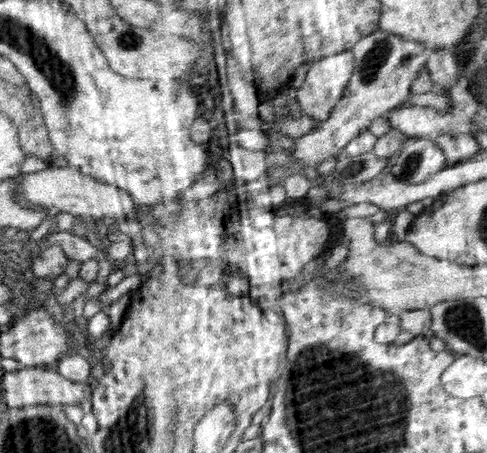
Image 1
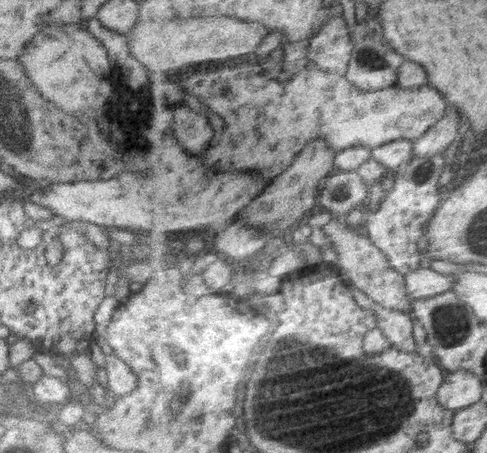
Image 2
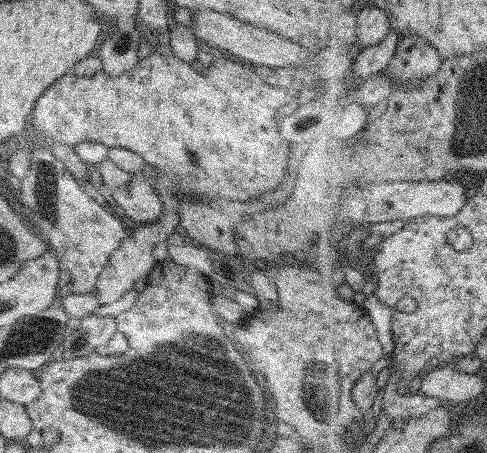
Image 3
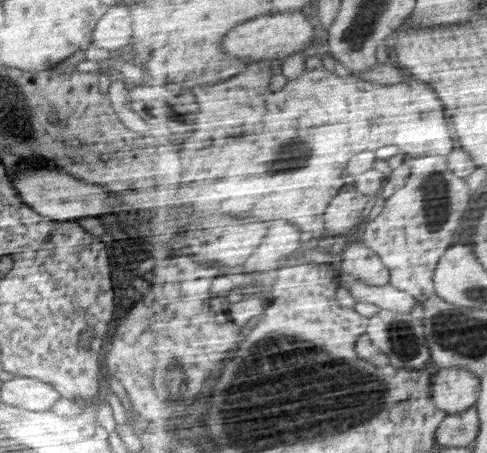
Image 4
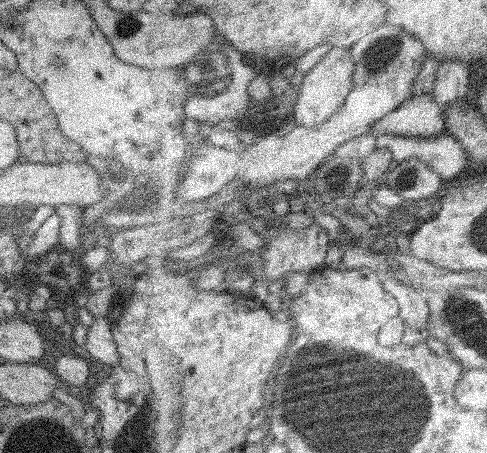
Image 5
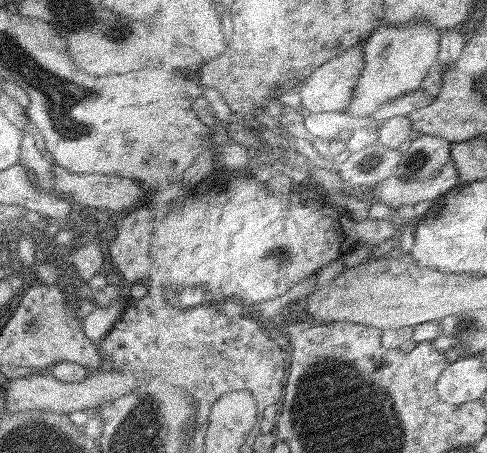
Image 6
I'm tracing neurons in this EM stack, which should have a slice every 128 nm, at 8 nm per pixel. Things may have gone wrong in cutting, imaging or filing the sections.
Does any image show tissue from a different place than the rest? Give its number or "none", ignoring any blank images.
none

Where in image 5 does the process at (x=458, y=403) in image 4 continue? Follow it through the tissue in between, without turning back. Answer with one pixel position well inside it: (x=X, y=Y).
(x=480, y=389)

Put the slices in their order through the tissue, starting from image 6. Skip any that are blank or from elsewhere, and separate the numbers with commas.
6, 1, 5, 2, 3, 4

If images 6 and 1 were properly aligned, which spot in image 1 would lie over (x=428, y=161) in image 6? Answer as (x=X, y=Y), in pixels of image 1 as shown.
(x=428, y=159)

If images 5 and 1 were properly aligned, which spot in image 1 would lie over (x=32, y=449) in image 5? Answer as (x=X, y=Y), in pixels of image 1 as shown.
(x=29, y=452)

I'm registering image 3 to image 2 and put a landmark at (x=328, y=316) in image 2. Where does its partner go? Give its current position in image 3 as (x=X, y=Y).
(x=158, y=314)

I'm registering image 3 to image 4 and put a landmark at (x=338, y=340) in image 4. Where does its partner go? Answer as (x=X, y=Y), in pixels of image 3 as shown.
(x=148, y=339)

